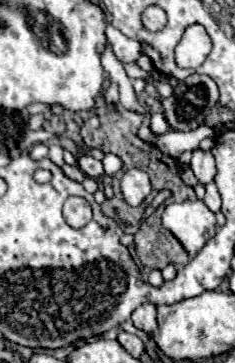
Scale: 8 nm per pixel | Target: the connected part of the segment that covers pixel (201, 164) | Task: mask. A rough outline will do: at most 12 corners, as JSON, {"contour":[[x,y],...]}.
{"contour":[[193,152],[191,170],[205,186],[215,178],[211,152]]}

